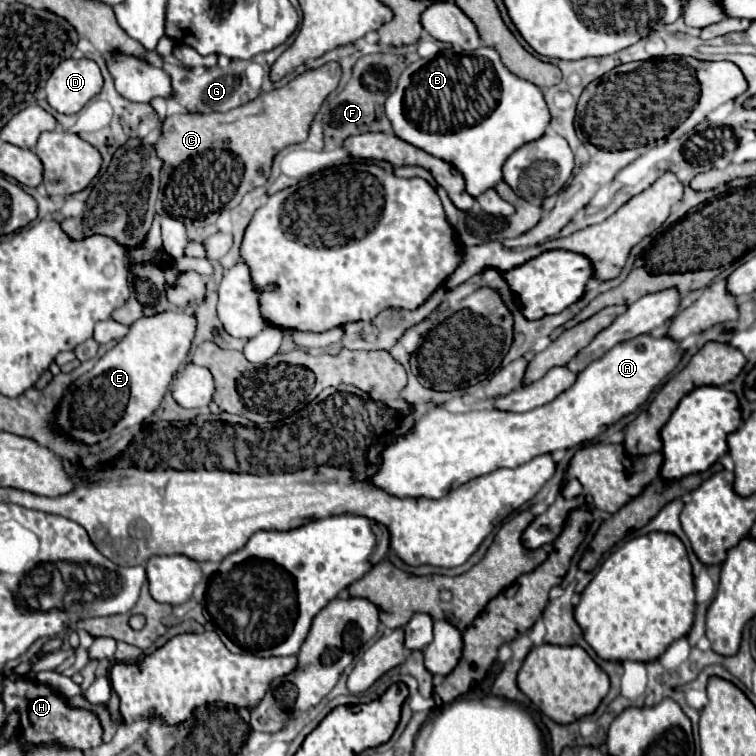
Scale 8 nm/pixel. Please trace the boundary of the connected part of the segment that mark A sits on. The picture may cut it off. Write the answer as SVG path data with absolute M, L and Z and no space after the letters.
M642 334L628 342L616 344L602 358L594 360L586 370L582 370L570 390L564 390L560 396L554 398L554 402L540 406L536 410L530 410L524 414L514 414L514 412L504 412L504 410L470 410L464 414L452 414L444 410L432 416L426 414L406 434L396 436L390 444L384 446L380 454L382 462L378 464L378 470L372 476L368 476L364 482L396 498L436 500L436 498L446 496L450 490L470 482L476 476L484 476L498 468L516 468L540 454L550 454L554 450L580 446L584 442L594 440L610 424L618 422L622 416L634 412L640 404L644 404L648 396L652 394L652 390L676 368L676 364L680 362L680 356L682 356L682 350L678 348L674 340L652 338L650 334Z

